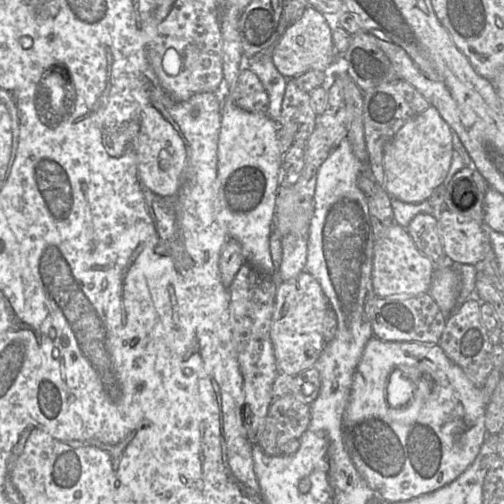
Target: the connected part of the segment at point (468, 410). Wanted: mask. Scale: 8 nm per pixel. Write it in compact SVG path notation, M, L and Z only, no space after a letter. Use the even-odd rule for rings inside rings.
M373 336L365 345L361 359L354 372L349 403L343 414L342 420L343 442L355 468L367 485L371 489L379 492L381 496L389 502L410 500L420 495L433 492L451 483L473 463L481 449L482 444L485 441L488 434L485 428L486 408L490 401L491 395L501 378L501 371L493 368L483 387L478 388L467 378L462 369L446 356L438 344L382 341ZM395 369L401 370L405 377L407 377L414 385L412 399L406 405L400 408L392 408L387 403L387 383L390 374Z

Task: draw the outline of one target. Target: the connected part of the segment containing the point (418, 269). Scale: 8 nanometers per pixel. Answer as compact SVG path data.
M397 223L374 241L372 285L379 298L428 293L435 267L436 265L418 250L407 230Z

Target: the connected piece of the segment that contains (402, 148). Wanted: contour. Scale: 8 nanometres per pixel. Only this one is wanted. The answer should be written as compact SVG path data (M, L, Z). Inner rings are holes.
M429 106L408 120L384 148L384 189L391 198L406 203L427 201L441 185L450 169L453 155L452 130L438 110Z

